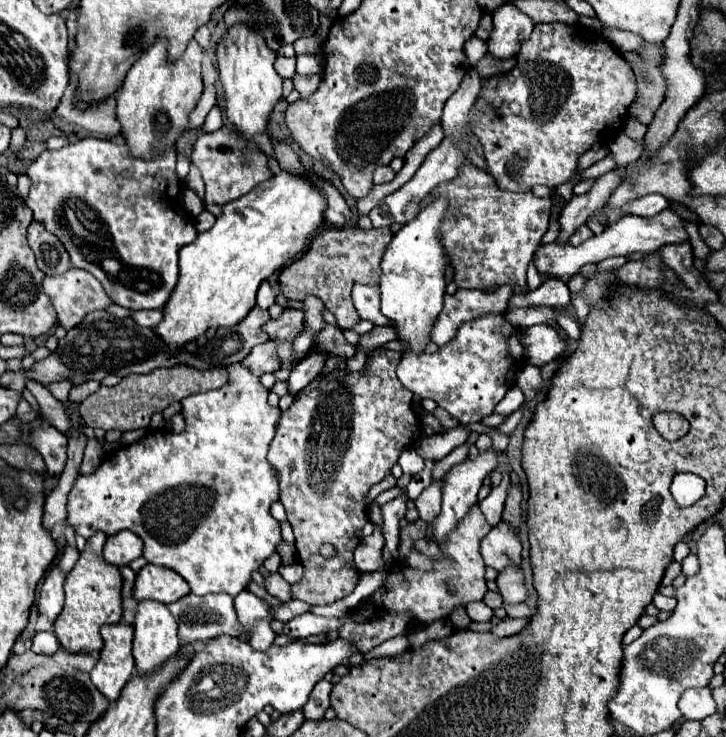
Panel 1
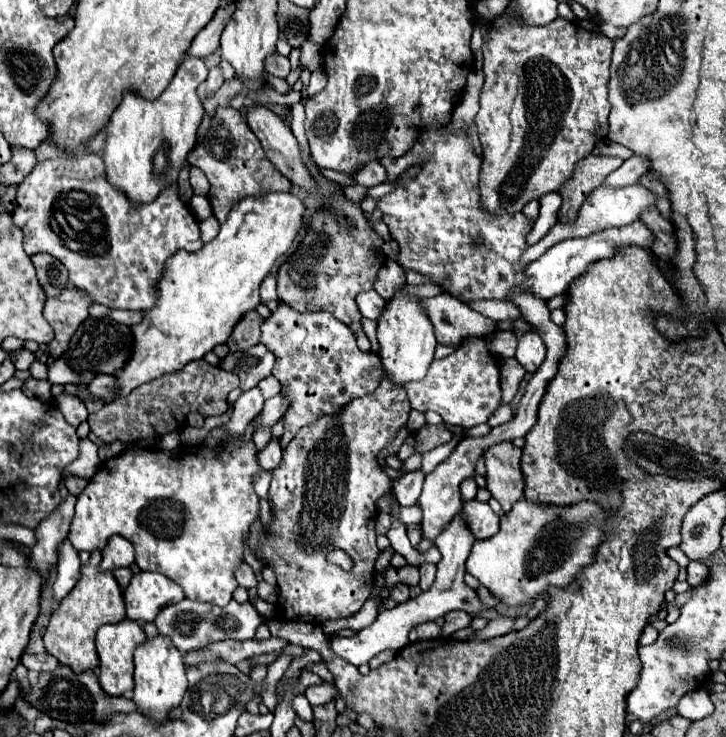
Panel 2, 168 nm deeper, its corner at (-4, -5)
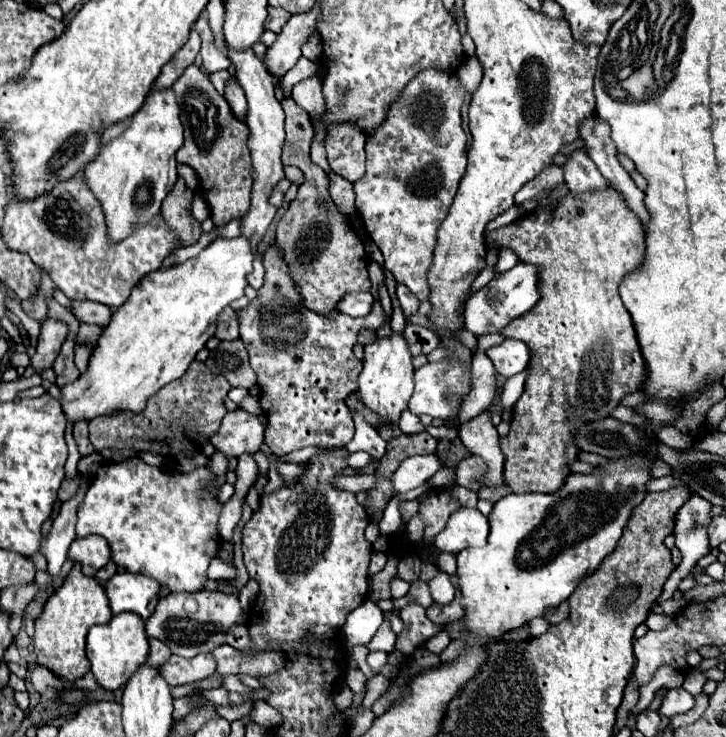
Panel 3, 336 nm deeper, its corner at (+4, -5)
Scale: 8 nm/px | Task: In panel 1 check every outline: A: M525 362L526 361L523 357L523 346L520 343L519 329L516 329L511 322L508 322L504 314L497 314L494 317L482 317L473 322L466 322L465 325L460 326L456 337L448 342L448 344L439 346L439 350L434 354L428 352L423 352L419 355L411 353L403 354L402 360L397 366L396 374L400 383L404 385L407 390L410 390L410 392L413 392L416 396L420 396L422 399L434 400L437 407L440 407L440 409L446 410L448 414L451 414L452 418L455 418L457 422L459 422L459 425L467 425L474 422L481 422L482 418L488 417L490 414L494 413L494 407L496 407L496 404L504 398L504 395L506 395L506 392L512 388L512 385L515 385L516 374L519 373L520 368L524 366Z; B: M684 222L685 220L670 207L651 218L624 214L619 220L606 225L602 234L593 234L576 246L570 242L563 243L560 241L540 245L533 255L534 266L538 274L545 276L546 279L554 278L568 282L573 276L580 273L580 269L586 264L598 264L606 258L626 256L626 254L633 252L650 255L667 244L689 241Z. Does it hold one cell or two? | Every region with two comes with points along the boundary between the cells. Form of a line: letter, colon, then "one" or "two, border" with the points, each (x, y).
A: one
B: one

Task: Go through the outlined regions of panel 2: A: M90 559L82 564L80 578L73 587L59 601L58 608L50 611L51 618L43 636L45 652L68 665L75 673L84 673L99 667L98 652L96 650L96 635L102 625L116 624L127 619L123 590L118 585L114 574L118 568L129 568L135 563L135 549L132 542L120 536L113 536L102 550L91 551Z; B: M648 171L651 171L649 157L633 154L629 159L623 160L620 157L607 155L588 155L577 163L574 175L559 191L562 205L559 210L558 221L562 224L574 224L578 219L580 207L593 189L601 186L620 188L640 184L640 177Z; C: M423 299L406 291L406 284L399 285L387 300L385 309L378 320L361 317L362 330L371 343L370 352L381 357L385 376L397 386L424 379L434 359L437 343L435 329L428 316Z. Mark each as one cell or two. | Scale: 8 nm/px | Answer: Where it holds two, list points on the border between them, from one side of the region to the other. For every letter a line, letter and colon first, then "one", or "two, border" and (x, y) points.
A: two, border (101, 550), (101, 559), (98, 567), (101, 570), (110, 572)
B: two, border (623, 160), (603, 179), (602, 185)
C: two, border (377, 320), (376, 338), (379, 344), (377, 353)

